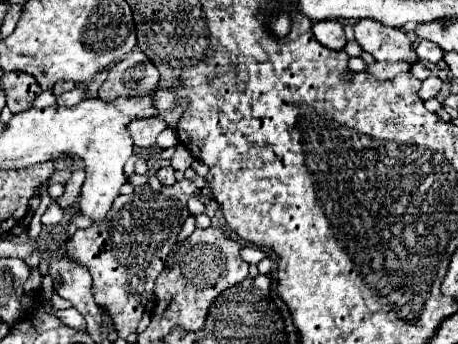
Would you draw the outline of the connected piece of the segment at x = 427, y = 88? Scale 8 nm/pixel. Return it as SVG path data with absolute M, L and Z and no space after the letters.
M431 73L431 75L423 81L419 95L421 95L423 101L427 101L427 99L437 97L439 91L441 91L441 79L435 75L435 73Z

